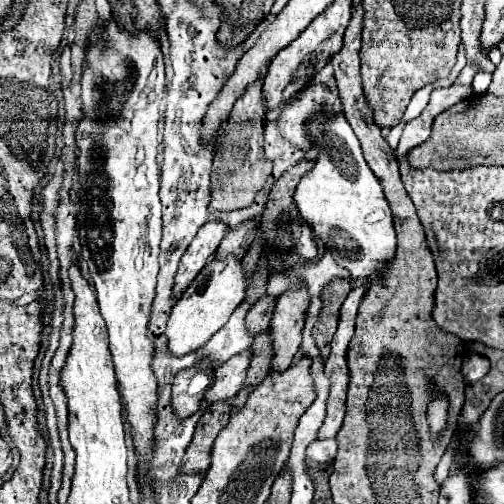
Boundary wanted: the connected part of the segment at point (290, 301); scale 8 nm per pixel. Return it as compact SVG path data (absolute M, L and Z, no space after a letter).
M304 285L288 289L278 297L274 317L270 321L270 337L272 337L272 349L274 349L270 373L286 371L292 365L300 349L304 313L308 309L308 303L310 303L310 297Z

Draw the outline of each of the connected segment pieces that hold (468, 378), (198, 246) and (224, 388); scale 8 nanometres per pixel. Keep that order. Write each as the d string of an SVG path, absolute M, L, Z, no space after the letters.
M470 351L462 363L462 377L466 383L476 383L490 371L490 361L484 355Z
M210 221L198 231L198 235L194 237L194 241L180 259L180 267L174 277L174 297L178 297L186 289L186 285L190 285L190 281L200 273L206 261L214 255L224 235L226 225L220 221Z
M250 349L234 355L226 363L222 363L218 369L214 369L214 383L210 389L204 393L206 403L216 403L216 401L228 401L232 399L240 389L246 379L246 369L250 361Z

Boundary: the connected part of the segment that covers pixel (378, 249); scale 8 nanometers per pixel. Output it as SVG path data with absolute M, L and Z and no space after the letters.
M322 109L306 123L306 133L318 149L314 169L310 169L298 183L294 205L302 219L312 227L314 239L320 241L340 265L350 271L358 285L366 285L372 273L378 273L396 251L396 233L392 213L384 199L382 185L366 165L360 141L350 129L342 111Z

